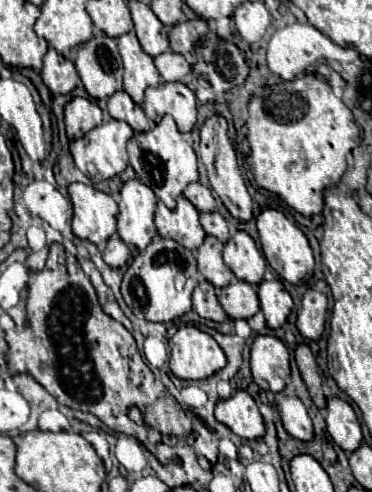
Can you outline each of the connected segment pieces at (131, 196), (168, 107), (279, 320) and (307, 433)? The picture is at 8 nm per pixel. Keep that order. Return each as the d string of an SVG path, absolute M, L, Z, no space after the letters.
M130 179L120 189L120 213L118 235L126 245L136 249L144 249L156 237L154 211L156 211L156 195L148 185L142 185L138 179Z
M164 81L158 87L148 87L142 109L156 123L162 119L162 115L172 115L182 133L196 125L196 97L186 83L180 81Z
M280 279L262 281L258 285L258 299L260 299L260 307L266 315L268 327L278 329L292 311L292 297L284 289L282 281Z
M284 395L284 397L278 401L278 411L280 411L280 415L282 415L284 429L286 429L294 439L310 441L310 439L314 437L312 421L310 421L308 411L306 411L304 403L300 401L300 397Z

